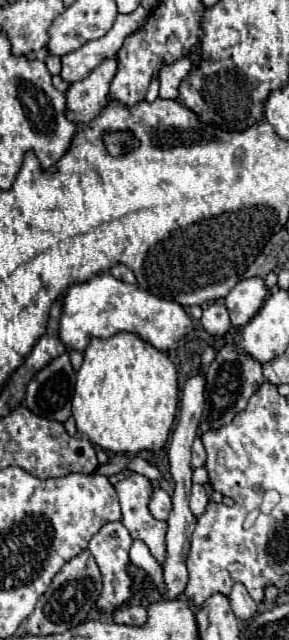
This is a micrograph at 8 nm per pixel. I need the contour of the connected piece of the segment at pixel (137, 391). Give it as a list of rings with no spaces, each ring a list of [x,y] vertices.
[[[119,333],[109,339],[93,337],[85,349],[85,359],[77,373],[75,395],[73,395],[73,417],[77,431],[83,433],[93,445],[121,455],[135,455],[139,451],[159,451],[169,439],[169,431],[175,421],[179,401],[177,367],[171,359],[157,351],[153,345],[133,333]]]

